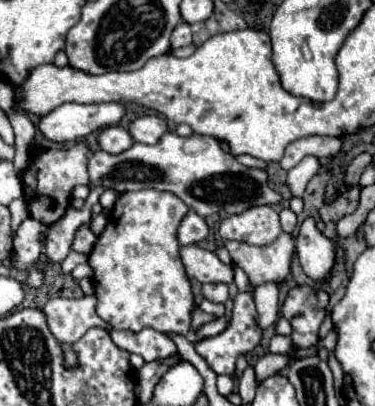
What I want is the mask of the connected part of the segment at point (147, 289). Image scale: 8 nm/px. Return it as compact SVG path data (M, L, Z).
M142 189L136 193L122 193L110 215L106 229L98 237L92 253L88 255L88 265L94 271L92 283L94 283L94 293L98 299L96 313L110 323L114 329L124 329L138 333L144 327L156 329L160 333L178 333L186 335L190 331L192 323L192 307L194 307L194 293L190 279L186 275L184 263L180 259L180 245L178 245L178 225L188 213L188 205L180 201L172 193L160 193L156 189Z

